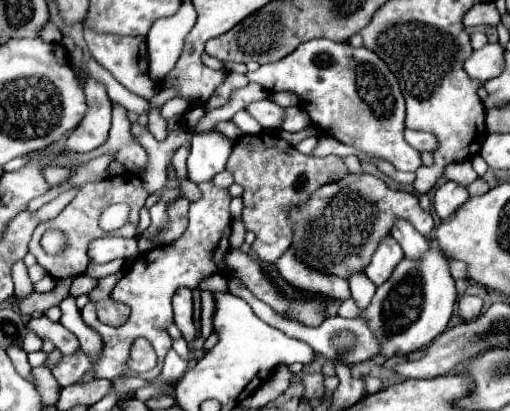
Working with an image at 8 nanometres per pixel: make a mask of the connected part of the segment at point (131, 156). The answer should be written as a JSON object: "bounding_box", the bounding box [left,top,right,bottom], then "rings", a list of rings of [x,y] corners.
{"bounding_box":[46,103,146,173],"rings":[[[112,103],[112,127],[110,127],[110,137],[108,141],[90,151],[90,153],[64,153],[54,157],[54,161],[46,161],[46,165],[54,163],[54,165],[74,165],[78,161],[90,161],[98,155],[104,153],[112,153],[116,161],[124,163],[130,171],[140,173],[146,169],[146,151],[142,149],[142,145],[134,143],[130,139],[130,119],[126,115],[126,107],[122,107],[120,103]]]}

